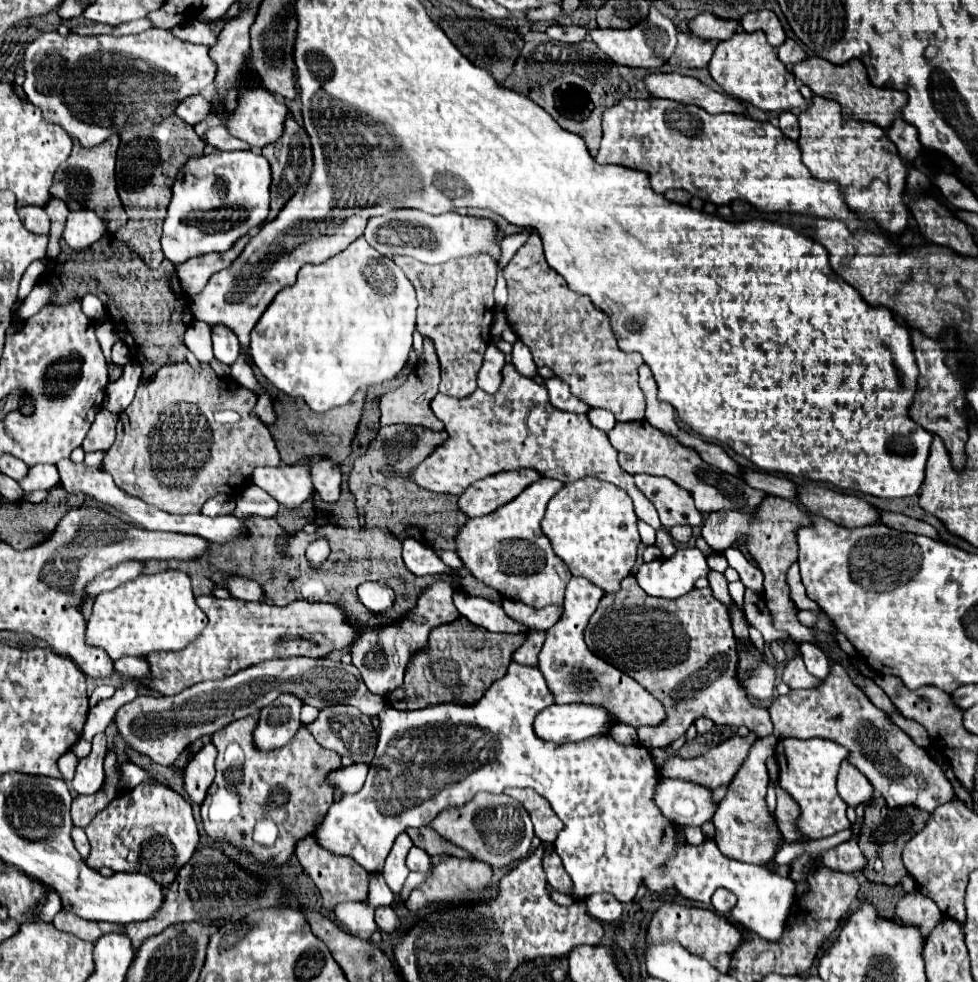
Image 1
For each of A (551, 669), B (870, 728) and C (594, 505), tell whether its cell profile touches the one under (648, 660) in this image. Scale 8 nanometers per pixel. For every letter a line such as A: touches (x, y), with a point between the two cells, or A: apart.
A: touches (622, 671)
B: touches (770, 718)
C: touches (619, 585)

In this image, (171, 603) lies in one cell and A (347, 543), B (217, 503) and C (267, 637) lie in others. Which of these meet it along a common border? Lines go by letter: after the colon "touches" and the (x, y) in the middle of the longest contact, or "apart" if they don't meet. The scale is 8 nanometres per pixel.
A: touches (177, 569)
B: apart
C: touches (189, 642)

